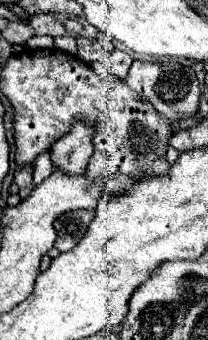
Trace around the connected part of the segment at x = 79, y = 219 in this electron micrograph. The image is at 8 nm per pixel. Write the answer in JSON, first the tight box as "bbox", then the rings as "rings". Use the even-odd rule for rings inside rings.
{"bbox":[55,210,93,252],"rings":[[[89,210],[69,212],[69,214],[61,216],[61,220],[57,220],[57,224],[55,224],[57,236],[59,236],[55,248],[59,252],[67,252],[67,250],[75,248],[81,242],[81,236],[85,236],[91,220],[93,220],[93,212],[89,212]]]}

